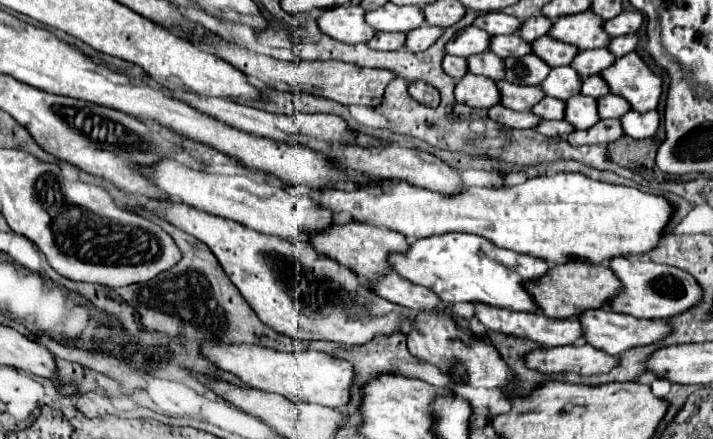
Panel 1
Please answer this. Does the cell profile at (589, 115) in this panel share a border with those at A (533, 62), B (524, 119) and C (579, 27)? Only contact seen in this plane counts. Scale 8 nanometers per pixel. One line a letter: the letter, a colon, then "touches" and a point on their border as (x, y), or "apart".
A: apart
B: apart
C: apart

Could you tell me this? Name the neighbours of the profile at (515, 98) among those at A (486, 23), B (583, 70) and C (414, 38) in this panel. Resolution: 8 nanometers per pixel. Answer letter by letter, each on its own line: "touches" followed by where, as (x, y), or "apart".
A: apart
B: apart
C: apart

